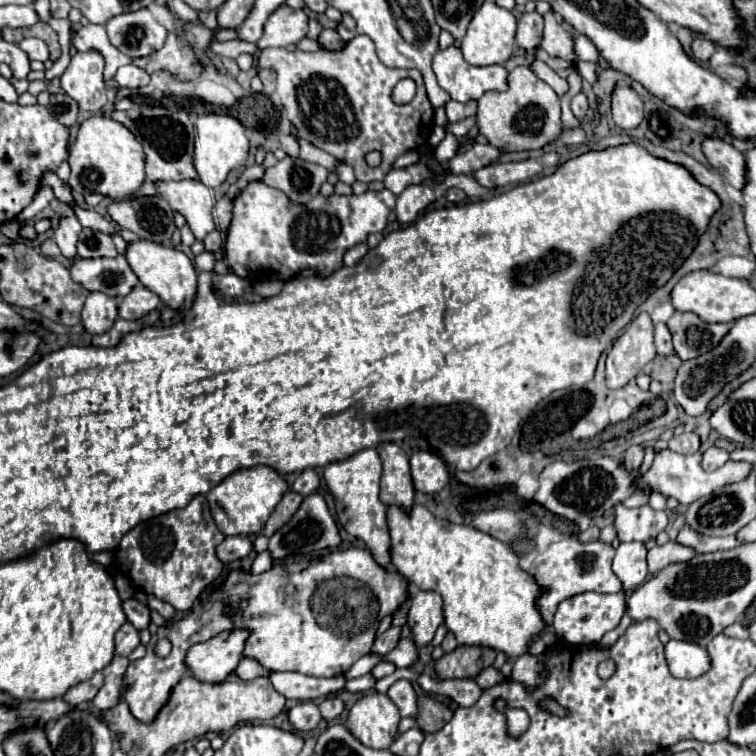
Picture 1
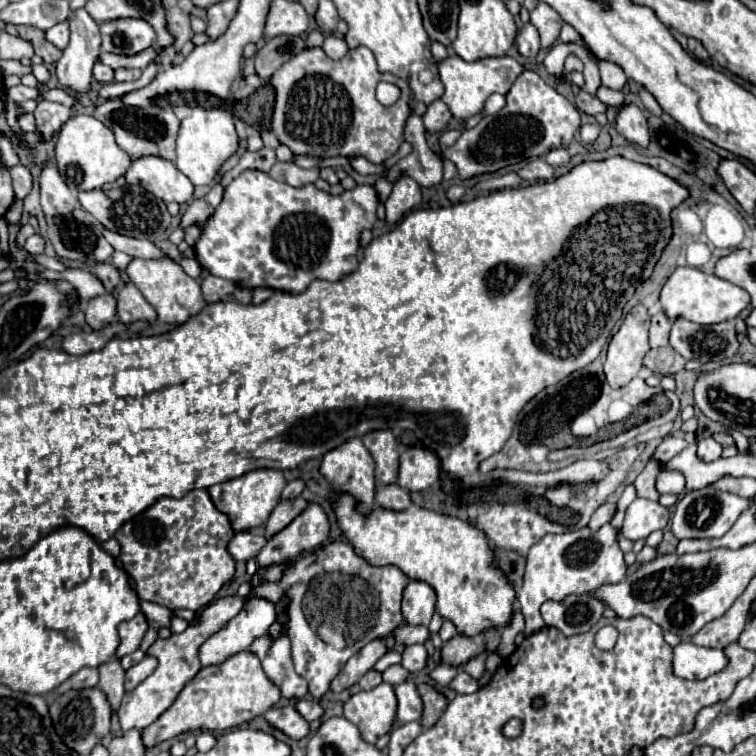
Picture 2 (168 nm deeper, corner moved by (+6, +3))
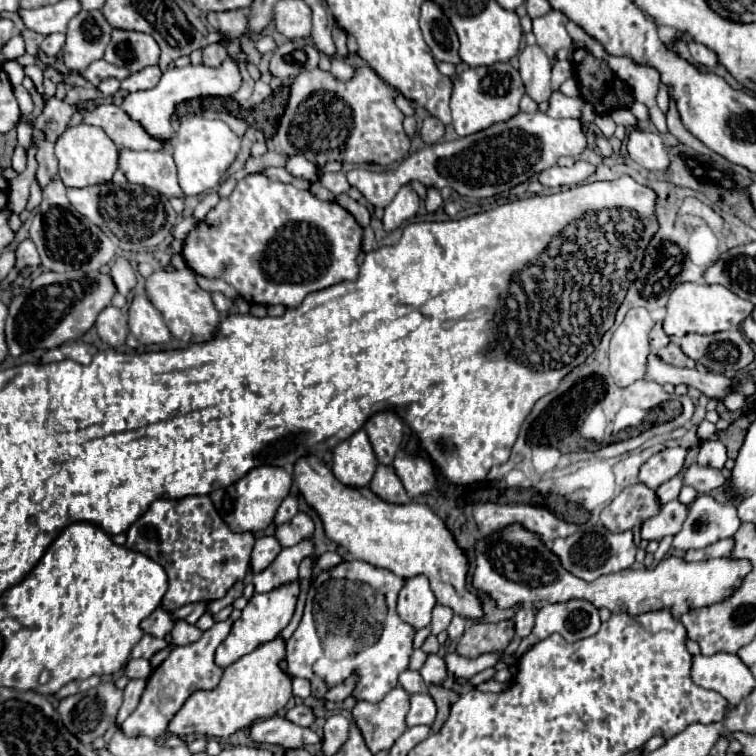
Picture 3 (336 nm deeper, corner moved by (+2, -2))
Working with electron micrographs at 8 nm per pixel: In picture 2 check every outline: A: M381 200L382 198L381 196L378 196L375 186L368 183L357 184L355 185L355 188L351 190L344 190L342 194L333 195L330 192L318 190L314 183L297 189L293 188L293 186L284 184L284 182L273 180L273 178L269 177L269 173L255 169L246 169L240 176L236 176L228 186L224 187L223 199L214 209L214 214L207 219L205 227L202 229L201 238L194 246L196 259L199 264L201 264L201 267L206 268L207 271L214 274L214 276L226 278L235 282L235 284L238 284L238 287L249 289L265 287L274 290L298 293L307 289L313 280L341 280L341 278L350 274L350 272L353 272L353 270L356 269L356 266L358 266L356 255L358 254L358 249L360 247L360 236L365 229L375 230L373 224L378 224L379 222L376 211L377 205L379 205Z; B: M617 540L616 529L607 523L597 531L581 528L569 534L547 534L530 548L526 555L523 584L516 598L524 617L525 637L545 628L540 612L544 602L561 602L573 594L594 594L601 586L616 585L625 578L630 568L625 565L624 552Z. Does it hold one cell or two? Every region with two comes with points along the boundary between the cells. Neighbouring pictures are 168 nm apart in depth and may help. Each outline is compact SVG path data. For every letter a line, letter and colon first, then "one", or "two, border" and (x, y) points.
A: one
B: one

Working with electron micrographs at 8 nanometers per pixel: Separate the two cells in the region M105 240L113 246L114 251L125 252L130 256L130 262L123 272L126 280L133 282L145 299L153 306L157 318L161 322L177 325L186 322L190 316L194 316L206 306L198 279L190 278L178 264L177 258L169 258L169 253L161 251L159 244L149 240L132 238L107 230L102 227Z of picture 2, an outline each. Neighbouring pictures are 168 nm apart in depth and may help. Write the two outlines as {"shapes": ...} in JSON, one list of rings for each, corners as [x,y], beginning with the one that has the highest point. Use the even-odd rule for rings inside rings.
{"shapes":[[[[102,227],[102,234],[113,246],[114,251],[125,252],[130,258],[152,259],[166,254],[165,250],[161,251],[157,248],[159,244],[151,243],[149,240],[124,236],[104,227]]],[[[169,253],[160,258],[131,258],[123,274],[127,275],[126,280],[133,282],[139,288],[141,294],[155,309],[157,318],[161,322],[180,325],[206,306],[200,281],[190,278],[178,264],[177,258],[174,257],[174,260],[169,258]]]]}

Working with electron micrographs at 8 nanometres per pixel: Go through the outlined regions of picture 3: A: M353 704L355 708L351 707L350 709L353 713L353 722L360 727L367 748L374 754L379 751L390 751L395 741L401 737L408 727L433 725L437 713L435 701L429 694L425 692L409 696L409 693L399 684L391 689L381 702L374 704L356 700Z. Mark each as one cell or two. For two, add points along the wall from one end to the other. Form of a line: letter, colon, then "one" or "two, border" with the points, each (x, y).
A: two, border (410, 696), (409, 707), (405, 716), (405, 723), (408, 726)

